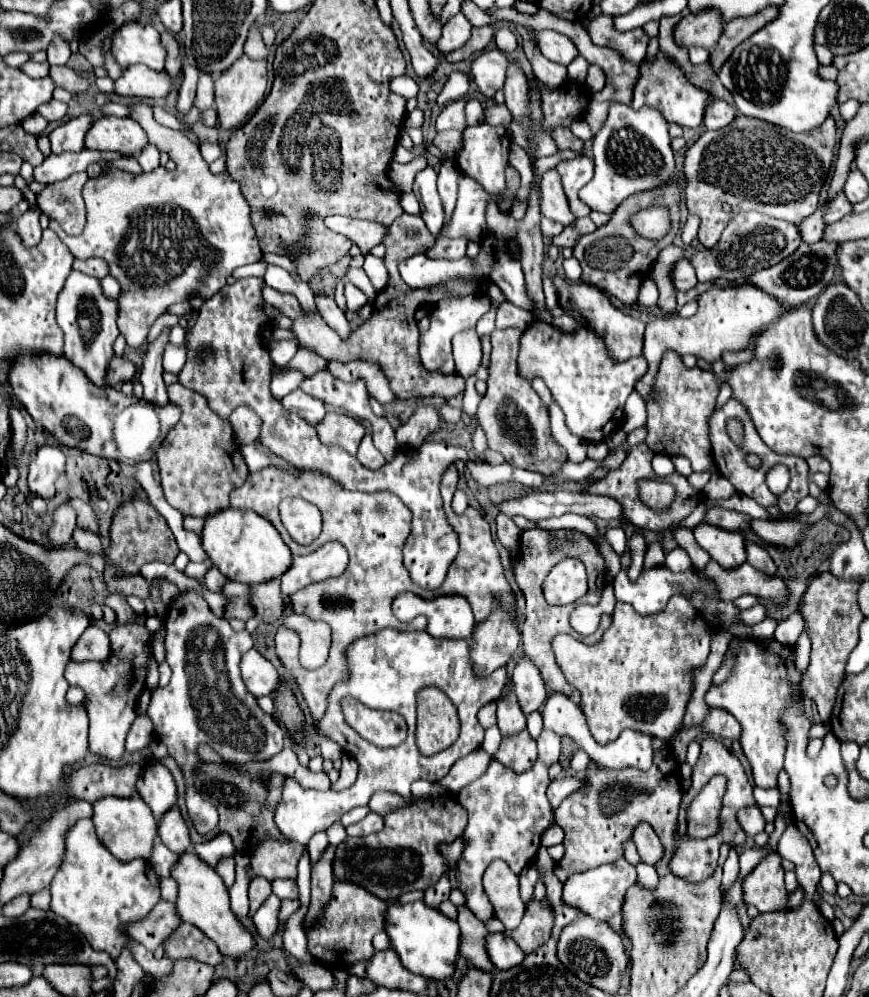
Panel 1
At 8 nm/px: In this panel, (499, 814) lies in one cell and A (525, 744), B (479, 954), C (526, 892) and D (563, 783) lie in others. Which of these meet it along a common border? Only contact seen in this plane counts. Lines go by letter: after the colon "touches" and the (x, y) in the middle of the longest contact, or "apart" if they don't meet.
A: touches (522, 771)
B: touches (474, 914)
C: touches (524, 867)
D: touches (547, 796)

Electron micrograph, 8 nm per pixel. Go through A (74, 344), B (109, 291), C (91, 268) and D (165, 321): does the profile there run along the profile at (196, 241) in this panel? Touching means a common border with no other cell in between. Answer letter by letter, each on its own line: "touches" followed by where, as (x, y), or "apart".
A: touches (116, 317)
B: touches (119, 285)
C: touches (97, 257)
D: touches (153, 324)

